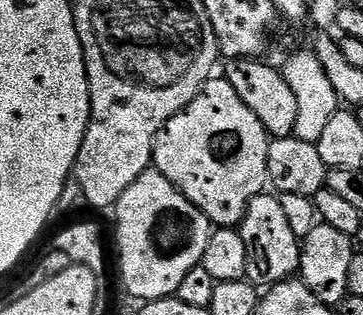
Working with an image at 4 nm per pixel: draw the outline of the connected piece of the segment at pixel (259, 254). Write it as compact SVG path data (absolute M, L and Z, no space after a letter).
M274 193L258 195L246 207L240 230L244 241L244 253L248 253L246 279L259 289L269 289L278 283L284 283L298 270L302 245L288 226L284 208L280 206L280 198Z

